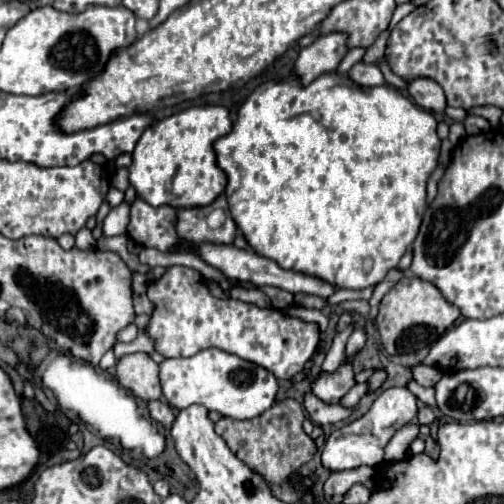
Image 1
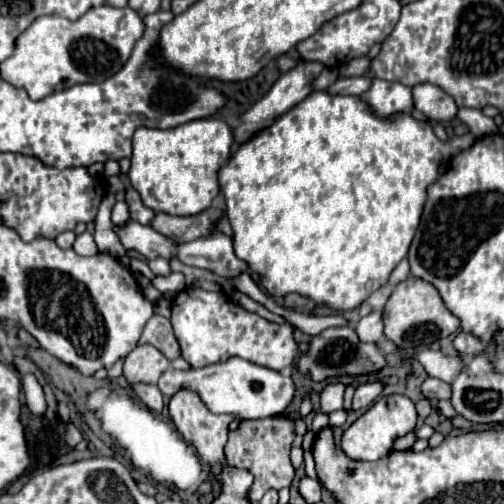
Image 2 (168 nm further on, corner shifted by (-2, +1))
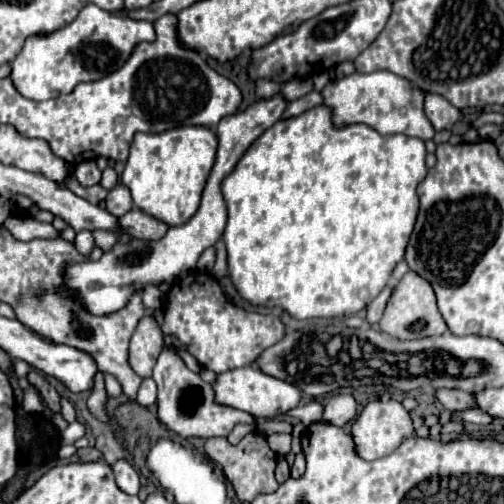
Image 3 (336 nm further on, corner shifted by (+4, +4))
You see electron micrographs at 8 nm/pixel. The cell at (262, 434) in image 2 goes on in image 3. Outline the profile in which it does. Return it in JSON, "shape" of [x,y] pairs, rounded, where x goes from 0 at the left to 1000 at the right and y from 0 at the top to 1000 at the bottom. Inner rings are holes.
{"shape":[[[514,857],[490,861],[470,885],[458,885],[450,869],[411,869],[407,873],[407,901],[442,929],[450,952],[462,960],[470,988],[478,996],[502,996],[510,980],[538,980],[554,968],[546,952],[546,901],[538,897],[526,865]]]}

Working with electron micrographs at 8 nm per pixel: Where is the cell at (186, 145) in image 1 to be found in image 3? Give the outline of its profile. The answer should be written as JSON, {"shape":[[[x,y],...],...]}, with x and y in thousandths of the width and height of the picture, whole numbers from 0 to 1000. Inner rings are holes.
{"shape":[[[359,250],[319,266],[268,266],[240,365],[256,373],[264,405],[331,448],[367,444],[395,413],[399,381],[423,333],[431,270],[407,250]]]}

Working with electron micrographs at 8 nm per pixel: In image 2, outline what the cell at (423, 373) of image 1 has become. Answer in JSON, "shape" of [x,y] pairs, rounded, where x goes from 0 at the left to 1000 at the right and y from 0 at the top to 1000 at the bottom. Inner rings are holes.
{"shape":[[[847,748],[839,756],[835,776],[847,792],[891,792],[895,788],[895,764],[875,752],[859,752],[859,748]]]}

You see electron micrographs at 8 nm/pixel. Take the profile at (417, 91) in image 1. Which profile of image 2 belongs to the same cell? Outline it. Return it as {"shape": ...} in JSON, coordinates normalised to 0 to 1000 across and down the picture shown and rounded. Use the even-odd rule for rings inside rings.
{"shape":[[[839,165],[819,173],[819,204],[855,240],[895,240],[907,228],[903,200],[867,169]]]}

